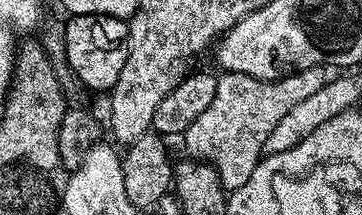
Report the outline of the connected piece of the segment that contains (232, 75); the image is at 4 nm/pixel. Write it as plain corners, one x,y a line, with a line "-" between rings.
308,68
302,72
296,72
290,76
284,76
282,80
256,80
247,74
238,72
226,72
217,76
217,89
211,106
187,126
183,137
183,143
190,157
206,164
213,165
219,174
219,182
225,188
226,193
231,193
255,174
255,166
265,156
265,143
271,135
271,130
287,115
287,110
293,109
298,102
304,102
315,90
323,90
327,72
325,68

